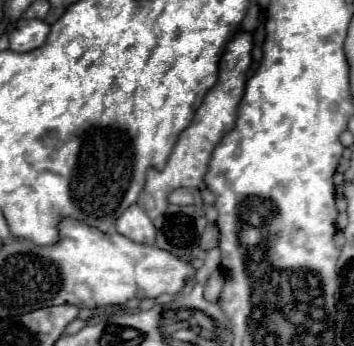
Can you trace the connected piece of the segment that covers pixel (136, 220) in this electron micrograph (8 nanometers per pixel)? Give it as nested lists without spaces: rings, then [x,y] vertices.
[[[131,205],[117,219],[117,233],[135,243],[153,245],[153,221],[145,215],[145,211],[139,205]]]

